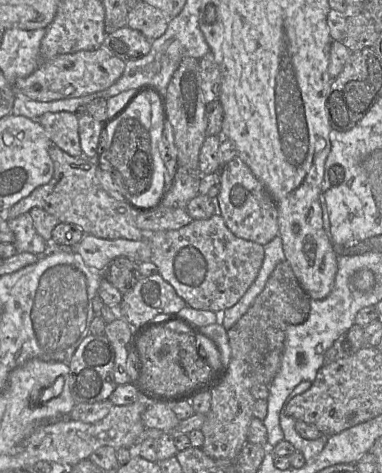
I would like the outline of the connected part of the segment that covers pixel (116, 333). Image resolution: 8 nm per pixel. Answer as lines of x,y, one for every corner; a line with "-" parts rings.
123,318
108,323
105,326
104,334
115,351
114,379
117,385
132,382
126,369
129,354
128,342
132,329
133,327

